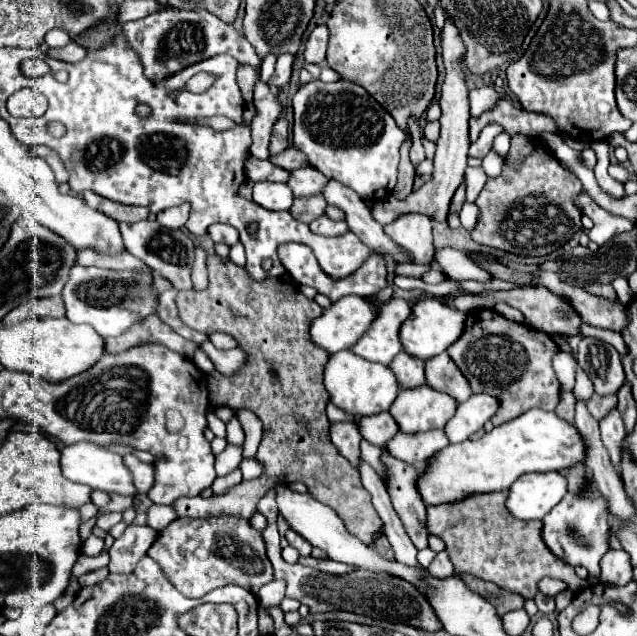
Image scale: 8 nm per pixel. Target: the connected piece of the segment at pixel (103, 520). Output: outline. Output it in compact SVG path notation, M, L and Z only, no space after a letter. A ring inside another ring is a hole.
M107 513L107 515L101 515L97 519L97 525L103 529L103 531L109 531L115 523L121 521L121 513Z

